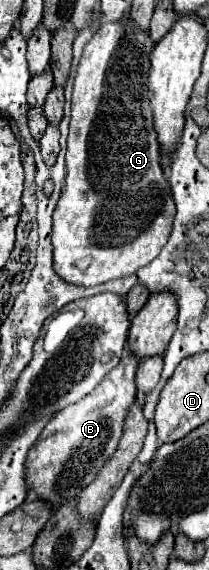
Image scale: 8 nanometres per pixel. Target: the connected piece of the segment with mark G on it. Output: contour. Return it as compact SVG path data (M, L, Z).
M127 19L117 21L117 23L107 23L101 25L101 29L93 35L93 39L85 45L79 67L77 67L77 77L75 77L75 87L73 87L73 103L71 103L71 125L69 125L69 137L67 137L67 175L65 175L65 185L61 191L61 197L57 201L55 213L53 213L53 271L67 281L69 285L81 285L81 287L93 287L107 283L111 279L127 277L133 275L137 269L145 267L151 263L163 245L167 243L167 237L171 233L173 217L175 217L175 205L171 201L171 189L163 177L161 165L159 165L159 143L155 137L153 129L153 117L151 109L147 105L147 77L149 77L149 55L145 49L151 49L151 39L147 33L143 33L139 27L131 25Z

